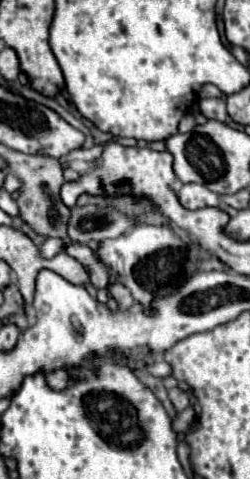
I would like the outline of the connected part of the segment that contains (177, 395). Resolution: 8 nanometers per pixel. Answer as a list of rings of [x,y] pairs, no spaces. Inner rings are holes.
[[[179,387],[177,389],[169,389],[169,399],[171,399],[171,403],[175,405],[177,411],[183,411],[189,405],[189,395],[185,391],[181,391]]]

